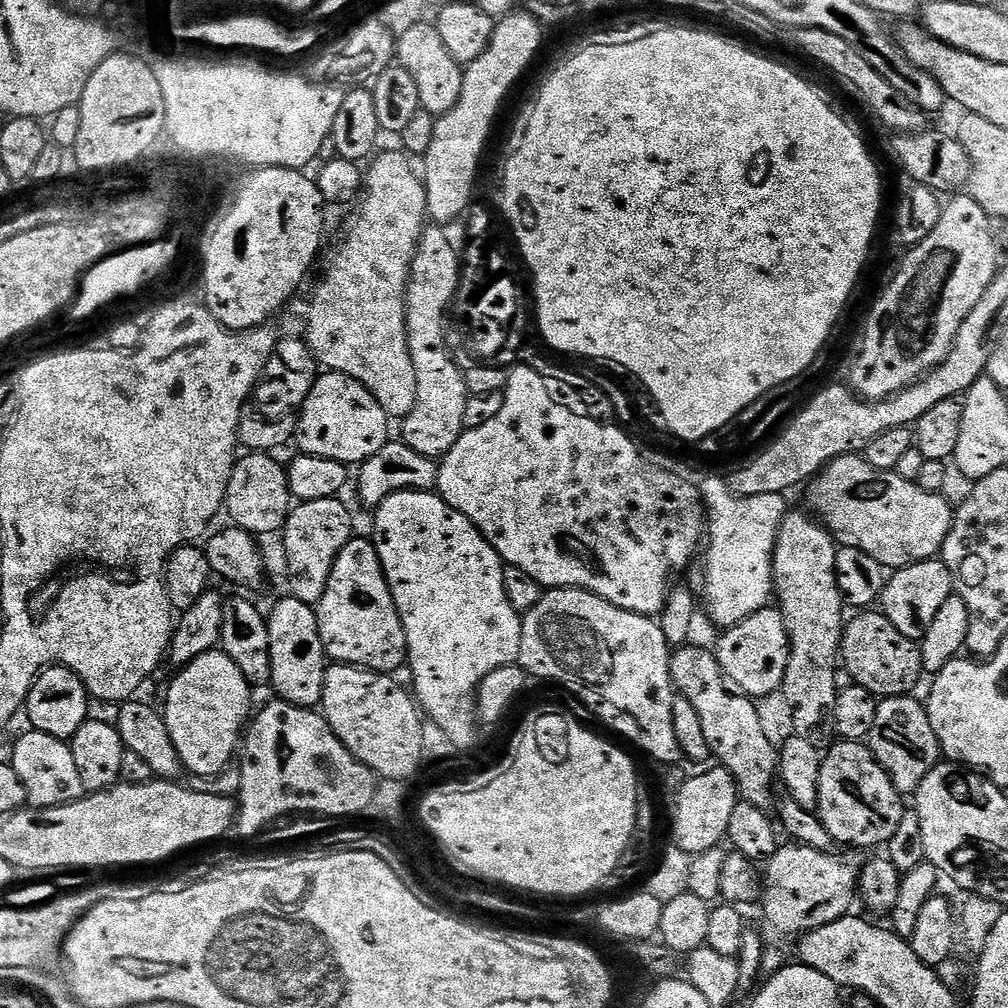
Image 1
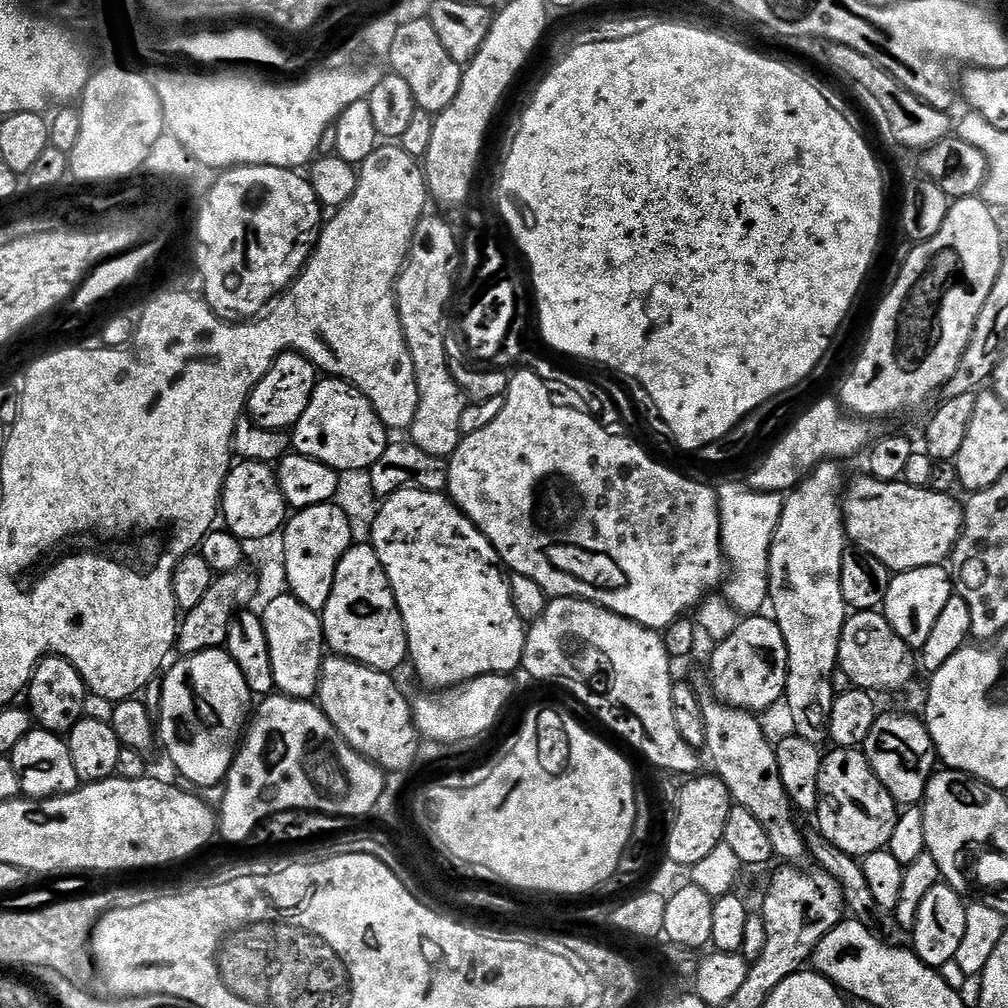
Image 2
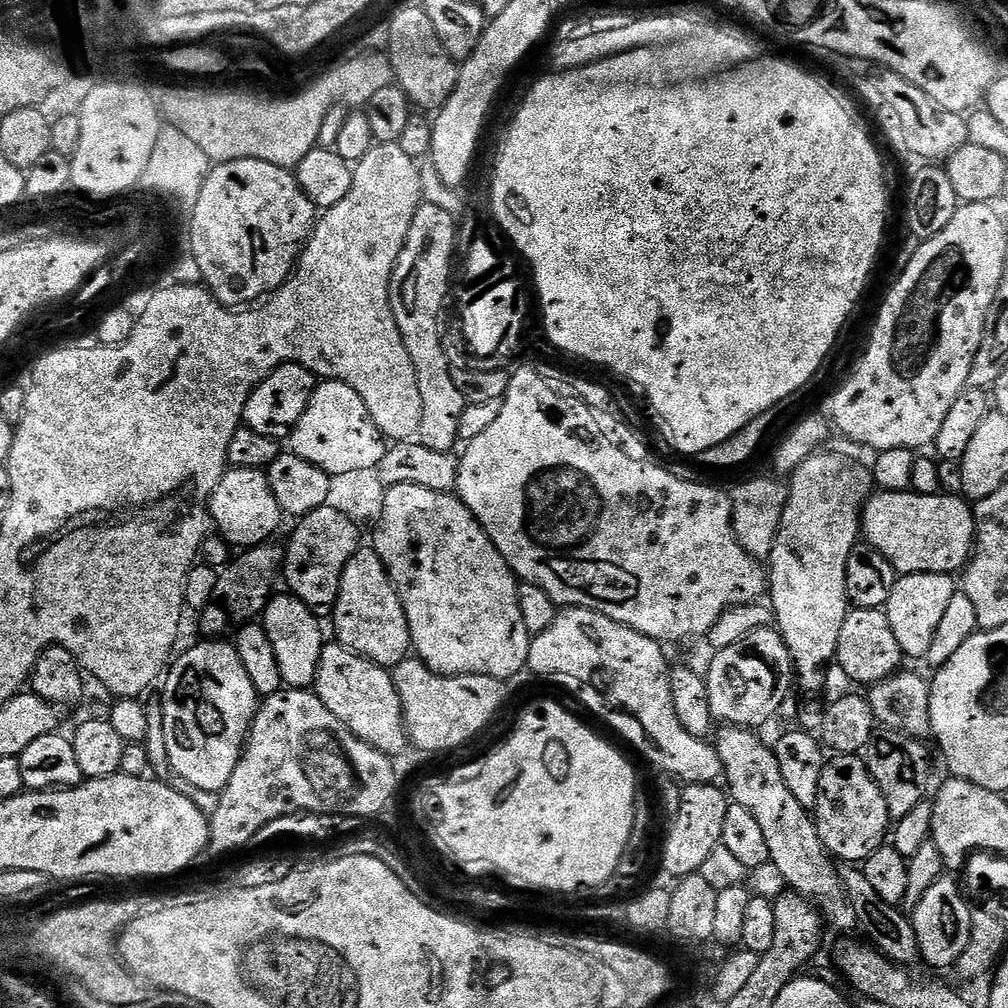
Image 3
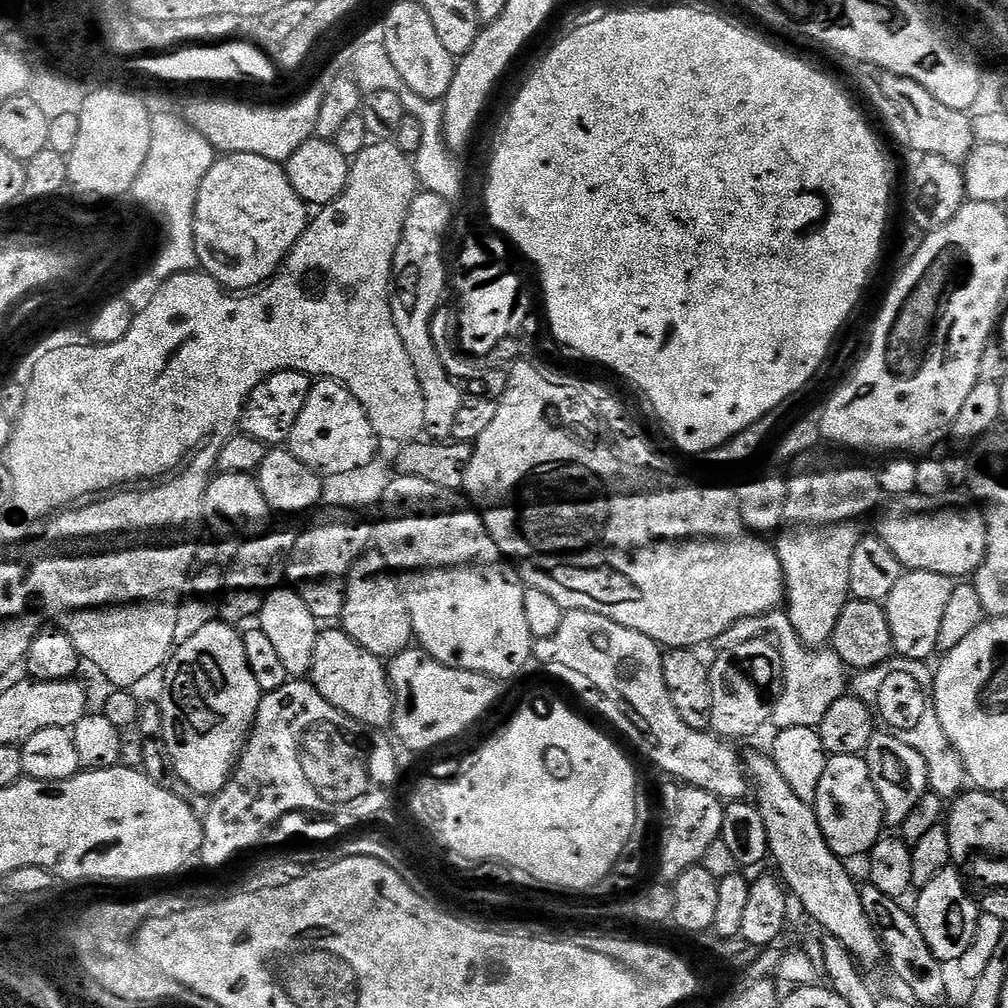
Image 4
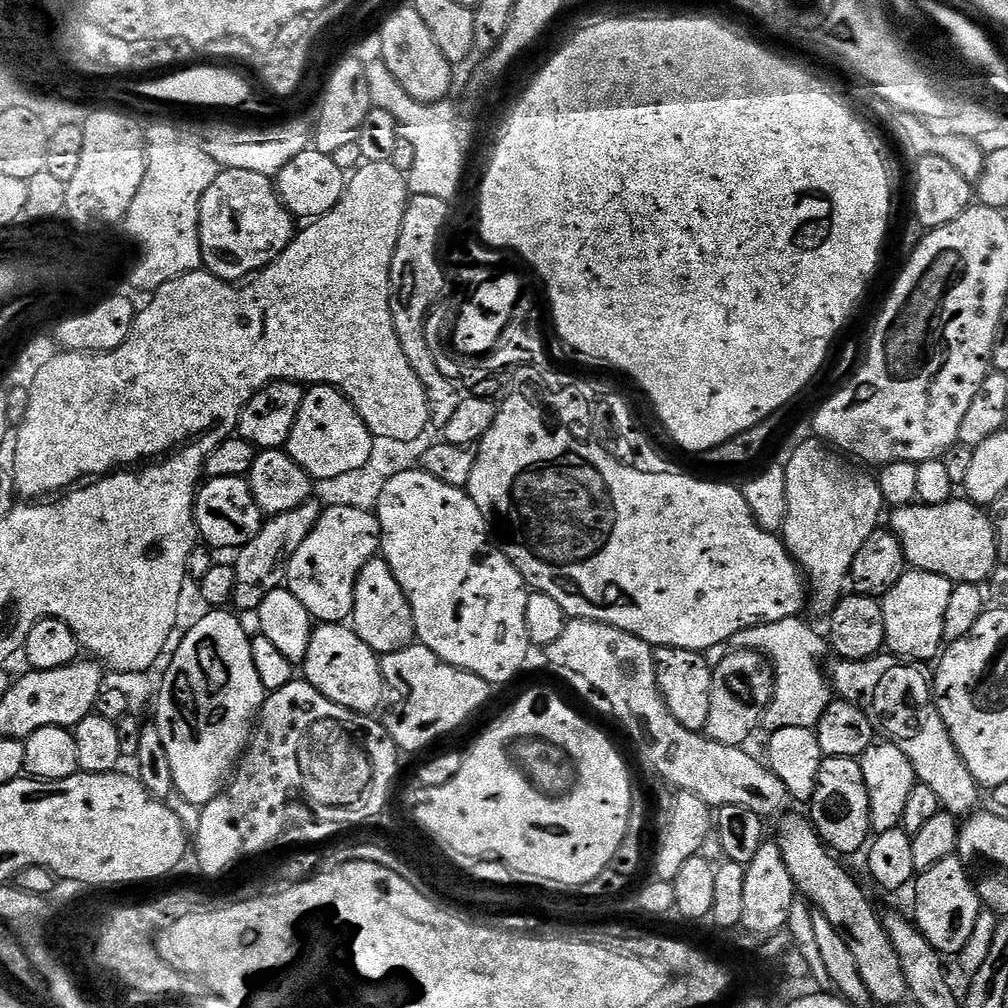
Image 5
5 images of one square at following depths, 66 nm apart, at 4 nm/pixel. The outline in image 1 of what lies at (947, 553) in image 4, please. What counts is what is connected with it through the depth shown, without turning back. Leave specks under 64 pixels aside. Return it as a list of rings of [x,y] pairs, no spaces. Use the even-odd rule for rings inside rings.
[[[860,454],[840,456],[830,461],[807,485],[806,491],[811,515],[831,532],[837,545],[870,554],[870,558],[885,570],[937,559],[946,542],[946,534],[950,534],[954,508],[943,500],[943,495],[923,492],[916,482],[902,479],[894,470],[879,472]]]

